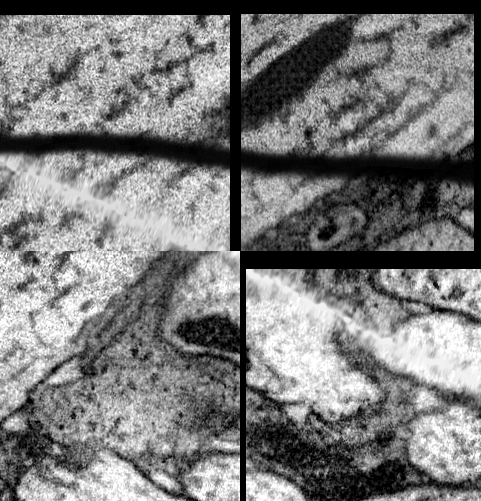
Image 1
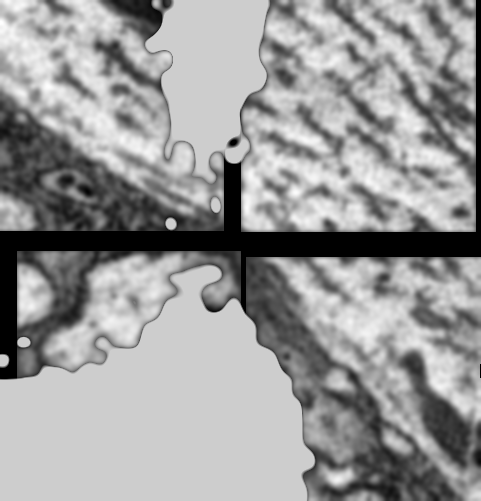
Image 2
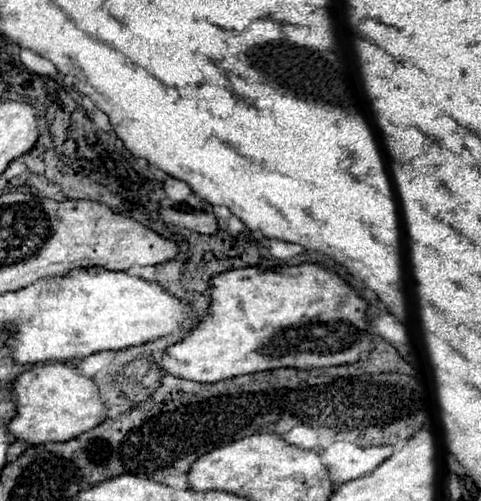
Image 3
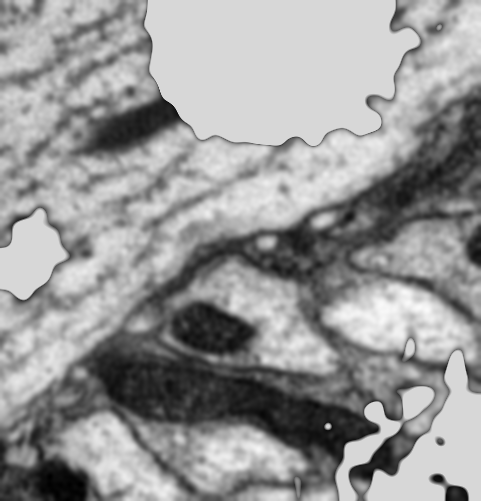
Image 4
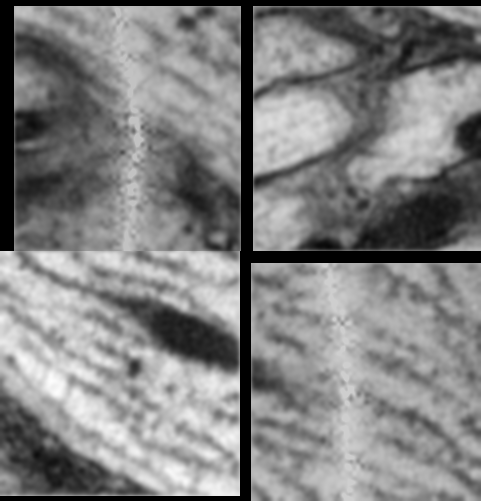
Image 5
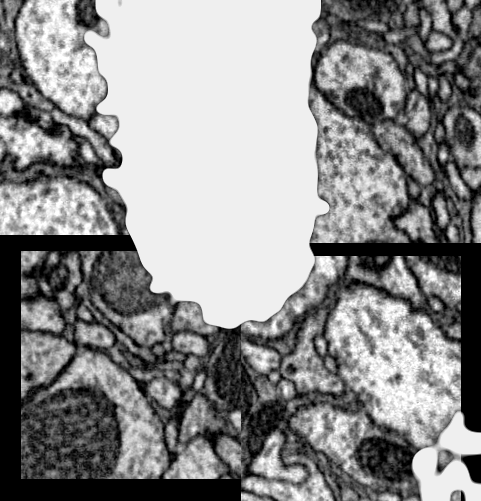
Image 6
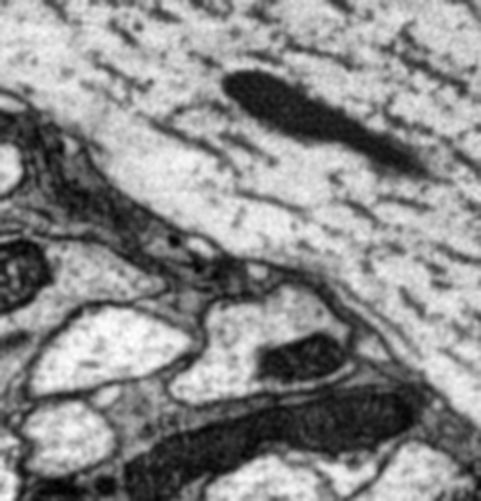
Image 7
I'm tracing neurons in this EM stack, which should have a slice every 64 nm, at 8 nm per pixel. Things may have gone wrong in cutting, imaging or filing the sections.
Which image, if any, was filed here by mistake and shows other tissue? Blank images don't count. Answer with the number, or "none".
6

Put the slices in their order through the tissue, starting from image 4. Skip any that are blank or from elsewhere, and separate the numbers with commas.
4, 7, 3, 5, 1, 2

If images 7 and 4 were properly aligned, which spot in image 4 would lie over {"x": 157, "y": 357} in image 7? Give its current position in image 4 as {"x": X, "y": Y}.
{"x": 364, "y": 332}

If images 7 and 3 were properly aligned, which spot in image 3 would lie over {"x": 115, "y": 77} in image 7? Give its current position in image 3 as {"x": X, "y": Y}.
{"x": 142, "y": 44}

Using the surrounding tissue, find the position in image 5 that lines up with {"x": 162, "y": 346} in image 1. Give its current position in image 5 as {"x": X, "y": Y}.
{"x": 58, "y": 138}

